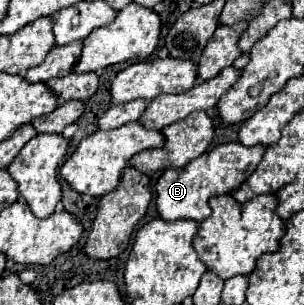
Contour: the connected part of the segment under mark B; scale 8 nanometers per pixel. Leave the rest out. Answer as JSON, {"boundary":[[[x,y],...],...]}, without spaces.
{"boundary":[[[234,141],[206,151],[204,155],[188,163],[184,169],[166,169],[156,181],[158,215],[166,221],[176,221],[176,219],[192,219],[196,223],[204,221],[210,215],[208,199],[212,195],[232,193],[232,189],[240,187],[240,183],[254,173],[254,169],[262,161],[262,155],[264,155],[262,145],[244,147],[242,143]]]}

